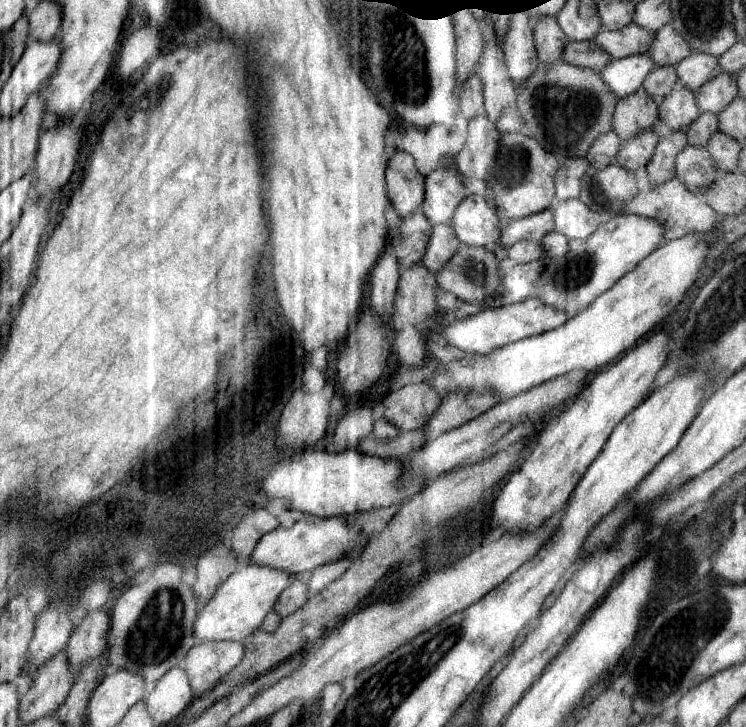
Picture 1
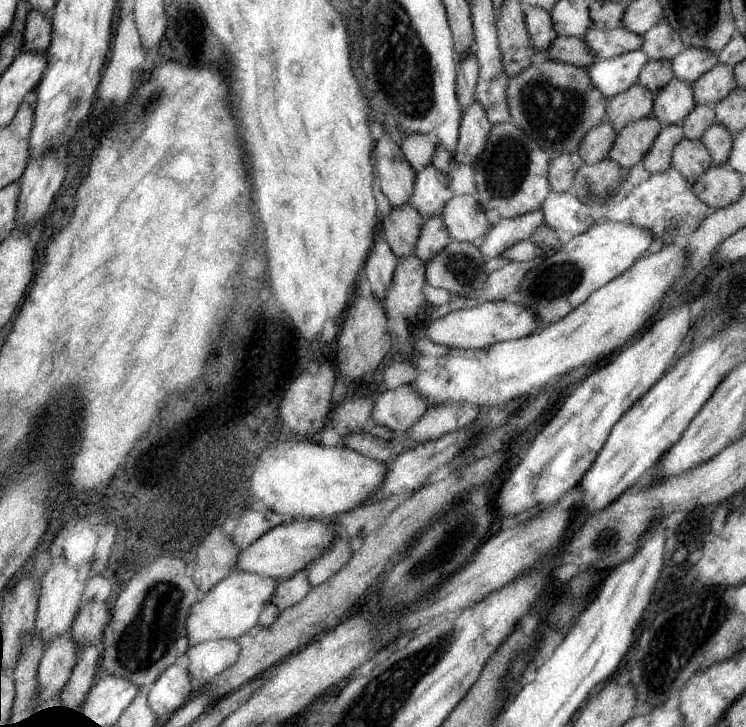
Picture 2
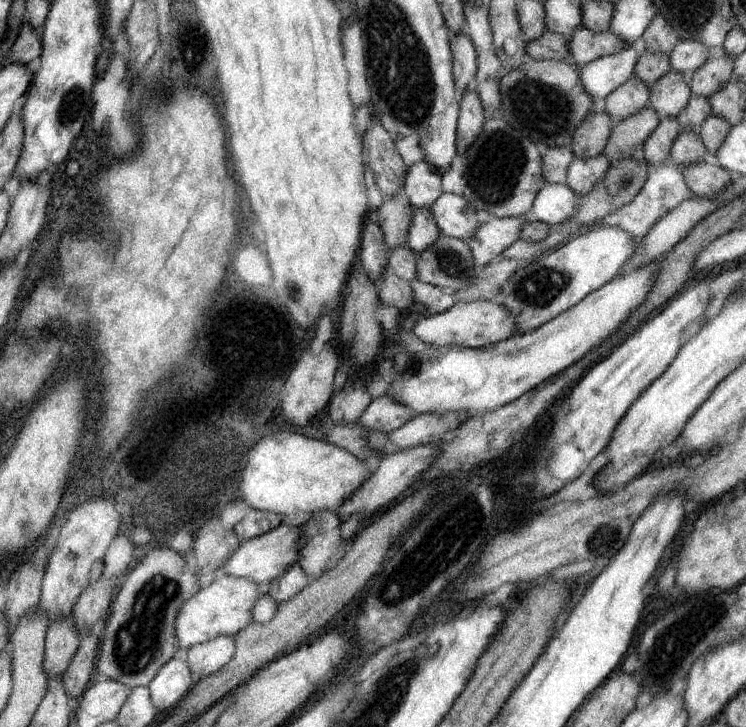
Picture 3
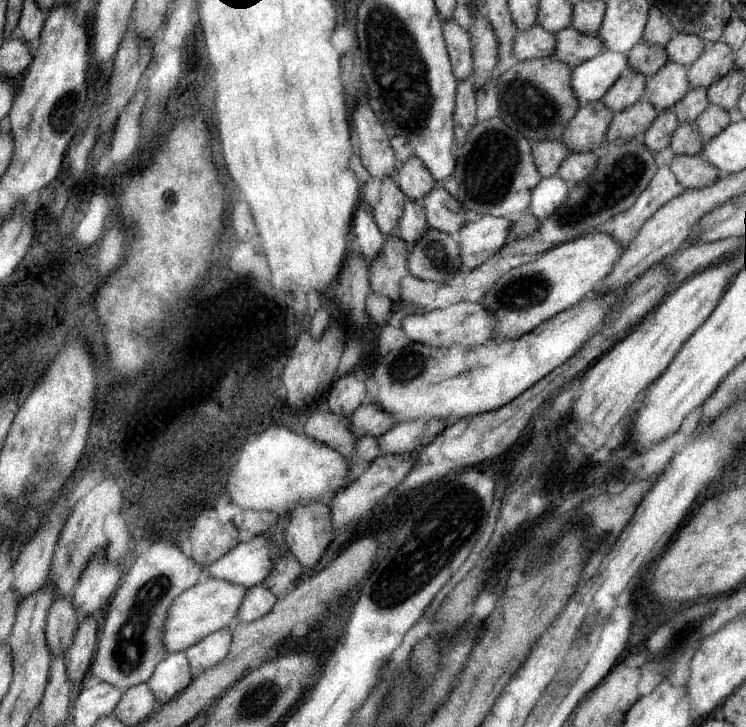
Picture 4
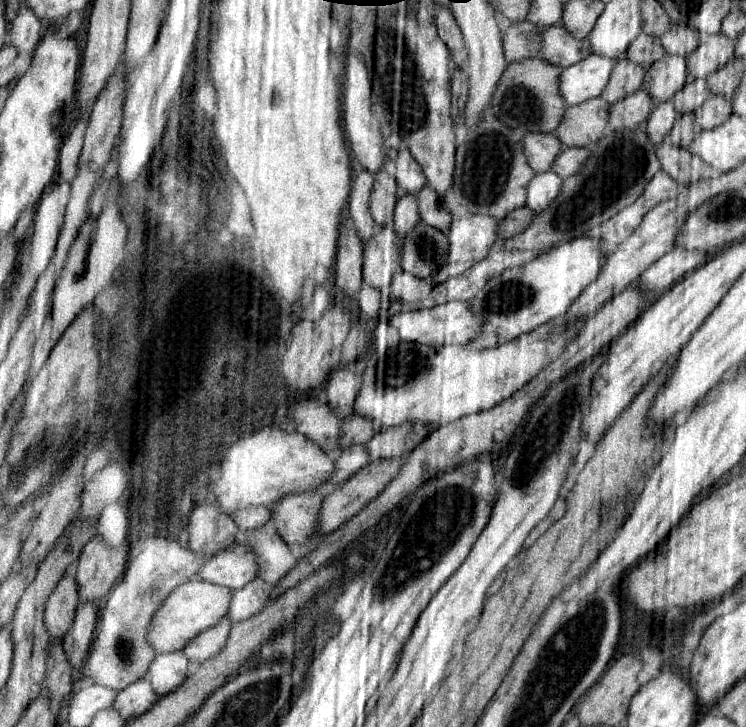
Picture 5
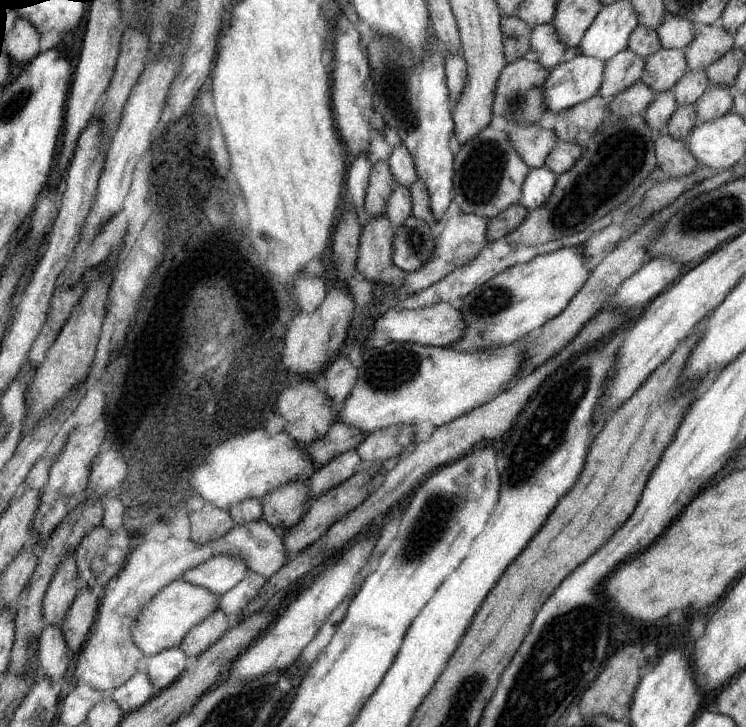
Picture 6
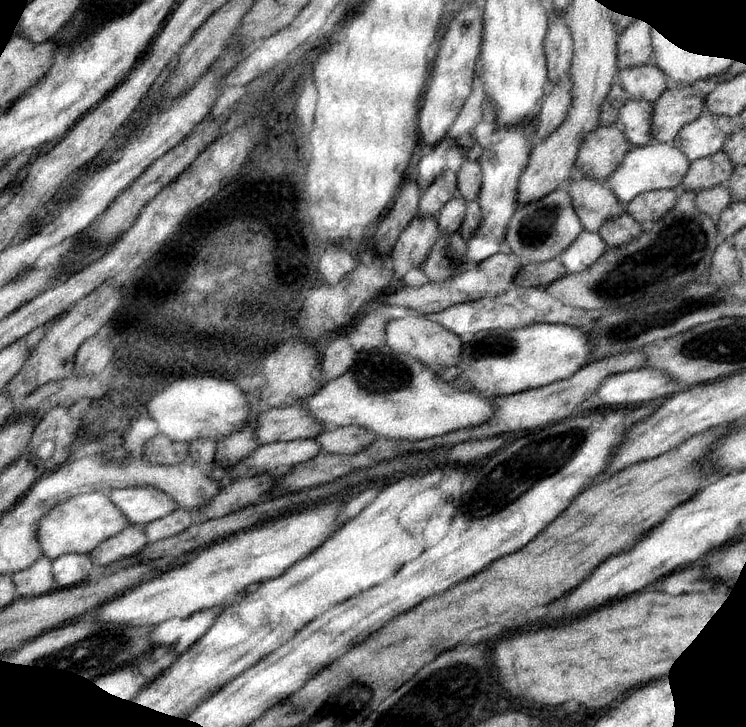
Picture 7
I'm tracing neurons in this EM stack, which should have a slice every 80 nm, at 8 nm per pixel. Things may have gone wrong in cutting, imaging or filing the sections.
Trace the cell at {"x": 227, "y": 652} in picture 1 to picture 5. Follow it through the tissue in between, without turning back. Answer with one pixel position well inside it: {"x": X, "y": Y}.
{"x": 211, "y": 642}

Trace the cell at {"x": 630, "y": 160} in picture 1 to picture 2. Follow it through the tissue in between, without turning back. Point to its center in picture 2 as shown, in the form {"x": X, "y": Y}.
{"x": 632, "y": 144}

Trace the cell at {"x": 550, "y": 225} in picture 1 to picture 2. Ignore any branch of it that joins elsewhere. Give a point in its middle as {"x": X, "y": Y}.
{"x": 508, "y": 232}

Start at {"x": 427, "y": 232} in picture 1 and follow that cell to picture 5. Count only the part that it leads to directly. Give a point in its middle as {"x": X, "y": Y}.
{"x": 387, "y": 194}

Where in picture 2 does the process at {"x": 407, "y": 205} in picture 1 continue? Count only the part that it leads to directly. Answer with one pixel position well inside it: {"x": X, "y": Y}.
{"x": 396, "y": 177}

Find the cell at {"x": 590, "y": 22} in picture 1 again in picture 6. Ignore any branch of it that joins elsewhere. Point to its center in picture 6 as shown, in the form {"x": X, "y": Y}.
{"x": 540, "y": 8}

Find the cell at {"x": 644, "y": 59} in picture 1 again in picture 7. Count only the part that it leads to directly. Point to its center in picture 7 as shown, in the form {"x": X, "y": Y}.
{"x": 662, "y": 167}

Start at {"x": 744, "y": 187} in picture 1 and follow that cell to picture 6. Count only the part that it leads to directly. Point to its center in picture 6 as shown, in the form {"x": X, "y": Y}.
{"x": 676, "y": 159}

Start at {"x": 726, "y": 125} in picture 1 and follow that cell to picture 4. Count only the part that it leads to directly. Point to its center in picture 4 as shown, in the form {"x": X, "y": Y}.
{"x": 726, "y": 94}

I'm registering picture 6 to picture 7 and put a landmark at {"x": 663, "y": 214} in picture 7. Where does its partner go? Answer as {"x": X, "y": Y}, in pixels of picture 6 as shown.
{"x": 592, "y": 121}

